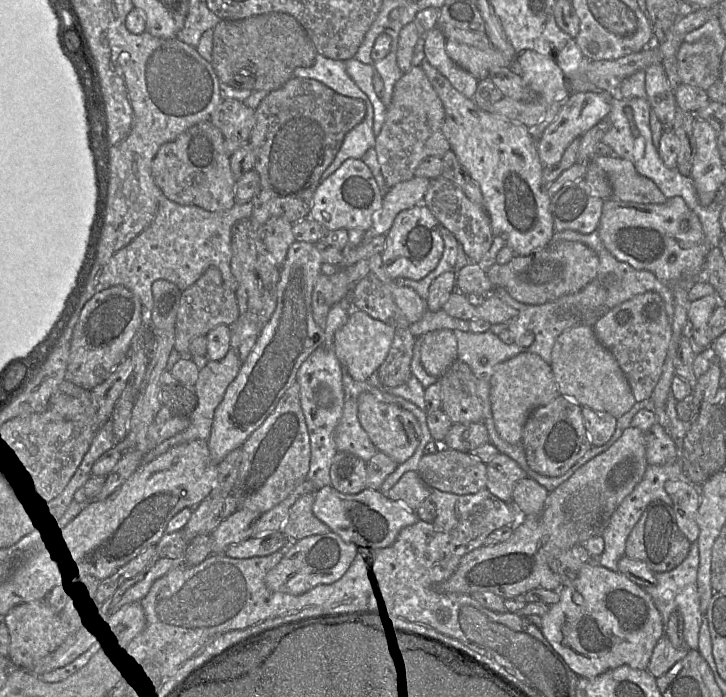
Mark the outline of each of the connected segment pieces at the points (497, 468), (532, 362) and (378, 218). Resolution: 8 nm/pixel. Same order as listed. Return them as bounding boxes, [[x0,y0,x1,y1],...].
[[487,453,528,503],[490,352,559,445],[359,176,430,245]]

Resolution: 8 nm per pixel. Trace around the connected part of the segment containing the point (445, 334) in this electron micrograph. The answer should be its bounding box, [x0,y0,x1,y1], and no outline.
[420,329,457,380]

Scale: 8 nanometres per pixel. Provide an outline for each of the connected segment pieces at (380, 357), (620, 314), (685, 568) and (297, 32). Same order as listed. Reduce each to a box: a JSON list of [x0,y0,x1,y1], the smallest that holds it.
[[331,309,395,381],[593,291,672,402],[644,542,703,651],[212,13,318,92]]

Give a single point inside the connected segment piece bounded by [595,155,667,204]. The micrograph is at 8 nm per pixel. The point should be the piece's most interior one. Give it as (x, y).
(628, 185)

